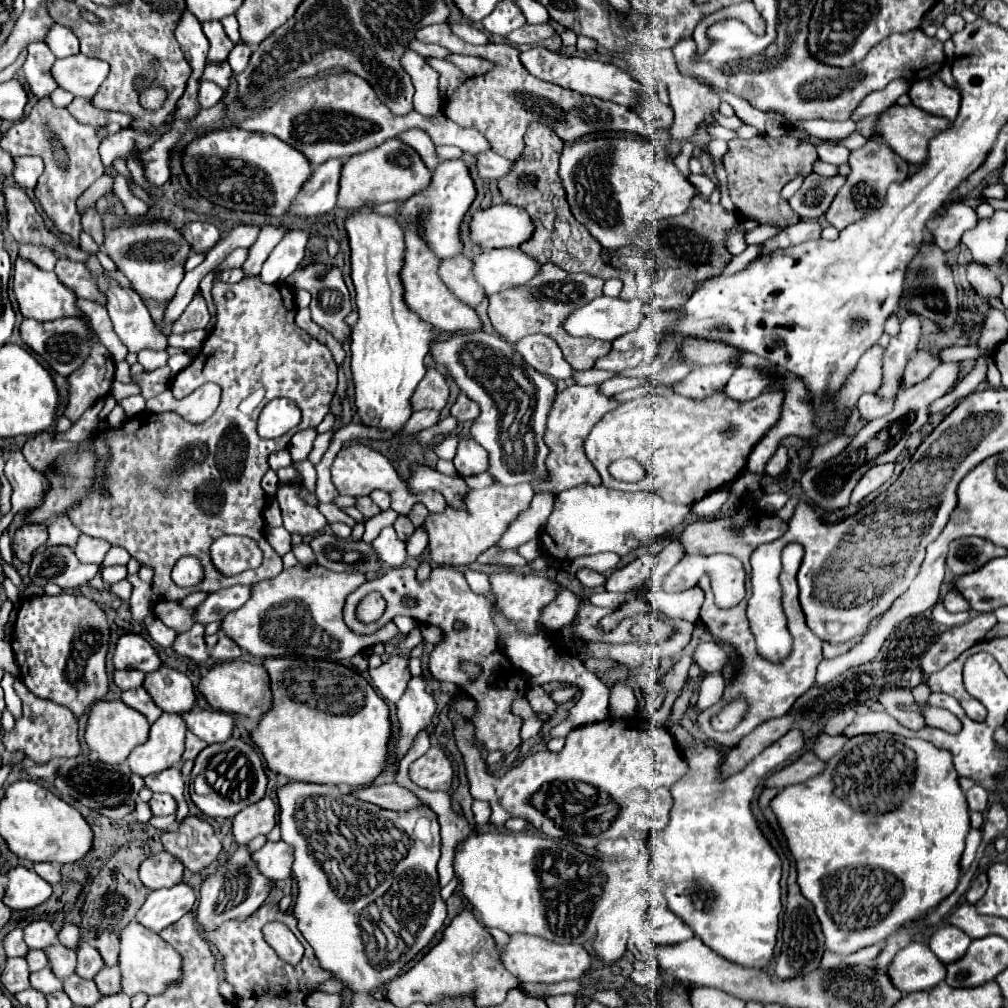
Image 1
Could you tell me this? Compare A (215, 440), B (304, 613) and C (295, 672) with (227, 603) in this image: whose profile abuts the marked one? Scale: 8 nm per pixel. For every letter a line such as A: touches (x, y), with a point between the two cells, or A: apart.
A: touches (230, 586)
B: touches (238, 607)
C: apart

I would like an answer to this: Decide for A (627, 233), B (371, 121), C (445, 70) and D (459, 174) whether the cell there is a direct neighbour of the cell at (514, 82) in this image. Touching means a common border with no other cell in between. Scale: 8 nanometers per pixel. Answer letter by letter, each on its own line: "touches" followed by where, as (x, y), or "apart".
A: touches (573, 142)
B: touches (473, 127)
C: touches (456, 89)
D: apart

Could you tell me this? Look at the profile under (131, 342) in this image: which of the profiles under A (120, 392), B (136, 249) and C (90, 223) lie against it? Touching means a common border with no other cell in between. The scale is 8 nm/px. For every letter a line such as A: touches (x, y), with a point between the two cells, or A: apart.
A: apart
B: touches (138, 294)
C: touches (92, 238)

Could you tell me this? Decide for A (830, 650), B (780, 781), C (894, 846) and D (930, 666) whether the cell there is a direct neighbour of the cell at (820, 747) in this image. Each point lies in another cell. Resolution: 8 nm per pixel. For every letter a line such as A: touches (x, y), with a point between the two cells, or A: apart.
A: apart
B: touches (816, 755)
C: touches (839, 751)
D: apart

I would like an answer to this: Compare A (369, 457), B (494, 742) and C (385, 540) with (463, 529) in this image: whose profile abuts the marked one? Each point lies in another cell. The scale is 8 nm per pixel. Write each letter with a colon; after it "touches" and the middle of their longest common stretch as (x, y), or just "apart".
A: touches (440, 511)
B: touches (447, 565)
C: apart

